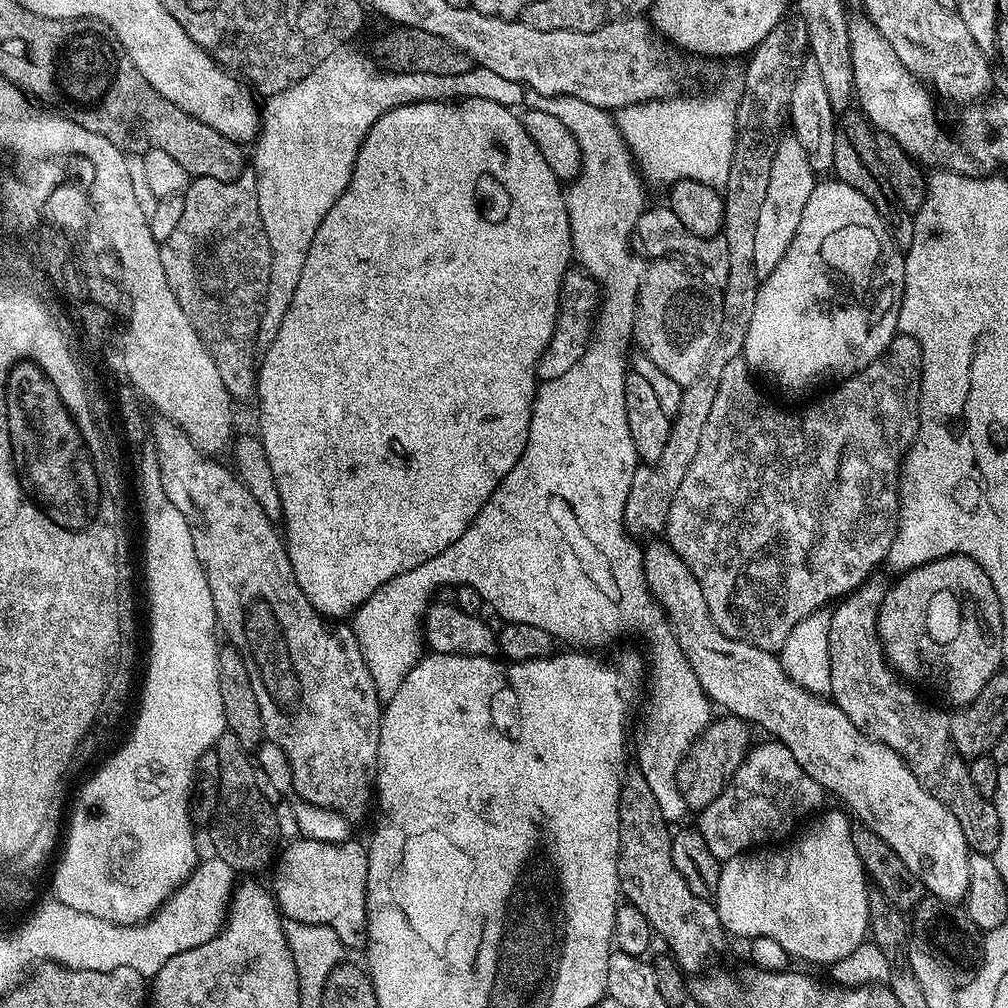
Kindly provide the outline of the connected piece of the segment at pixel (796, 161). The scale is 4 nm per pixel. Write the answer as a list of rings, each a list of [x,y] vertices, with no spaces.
[[[795,134],[785,135],[774,154],[774,166],[770,166],[770,182],[766,186],[766,202],[758,213],[758,227],[754,233],[754,270],[760,277],[768,276],[778,262],[790,250],[794,234],[798,234],[798,222],[802,222],[802,210],[818,183],[818,174],[810,166],[810,157]]]

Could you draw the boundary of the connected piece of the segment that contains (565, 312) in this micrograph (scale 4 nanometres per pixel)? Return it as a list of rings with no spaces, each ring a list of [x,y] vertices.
[[[570,266],[566,270],[566,274],[562,278],[562,286],[560,287],[560,309],[556,315],[554,334],[550,338],[546,350],[540,355],[540,361],[536,367],[537,381],[543,382],[550,378],[559,378],[561,374],[566,374],[566,370],[570,370],[570,366],[574,366],[574,362],[578,362],[578,358],[582,358],[582,354],[588,349],[589,343],[594,336],[594,321],[598,316],[598,305],[601,299],[602,289],[600,285],[583,268]]]

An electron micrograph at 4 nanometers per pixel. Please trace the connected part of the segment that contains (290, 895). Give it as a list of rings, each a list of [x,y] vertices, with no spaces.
[[[296,838],[293,844],[286,844],[271,869],[270,891],[276,897],[277,908],[289,920],[325,924],[338,934],[345,949],[363,949],[368,942],[367,847],[363,843],[355,844],[351,838],[343,842]]]

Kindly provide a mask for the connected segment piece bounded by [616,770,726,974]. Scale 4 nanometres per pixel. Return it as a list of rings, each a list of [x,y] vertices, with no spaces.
[[[639,770],[629,771],[621,779],[618,818],[620,856],[616,861],[623,899],[646,914],[646,922],[650,922],[653,933],[668,943],[667,951],[685,973],[703,973],[716,952],[723,950],[726,933],[720,925],[715,903],[696,896],[674,867],[674,858],[670,858],[673,829],[668,829],[671,828],[670,821],[662,818],[658,801]]]

